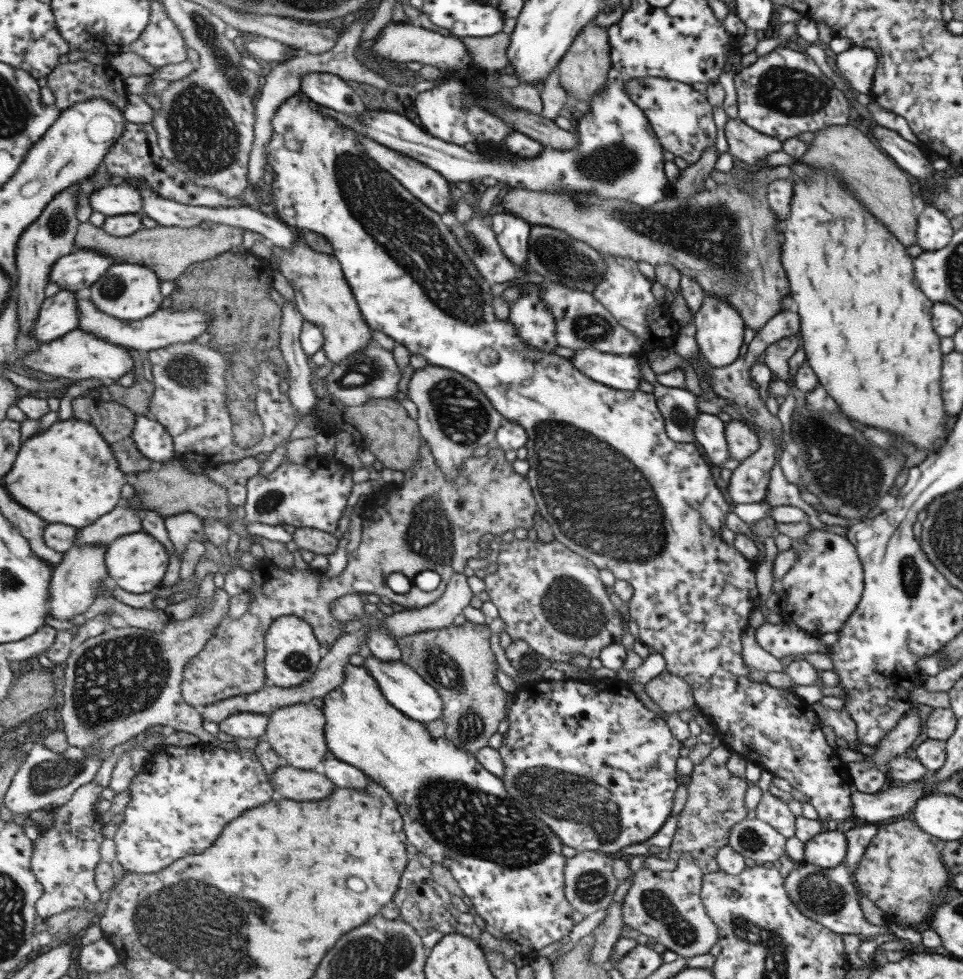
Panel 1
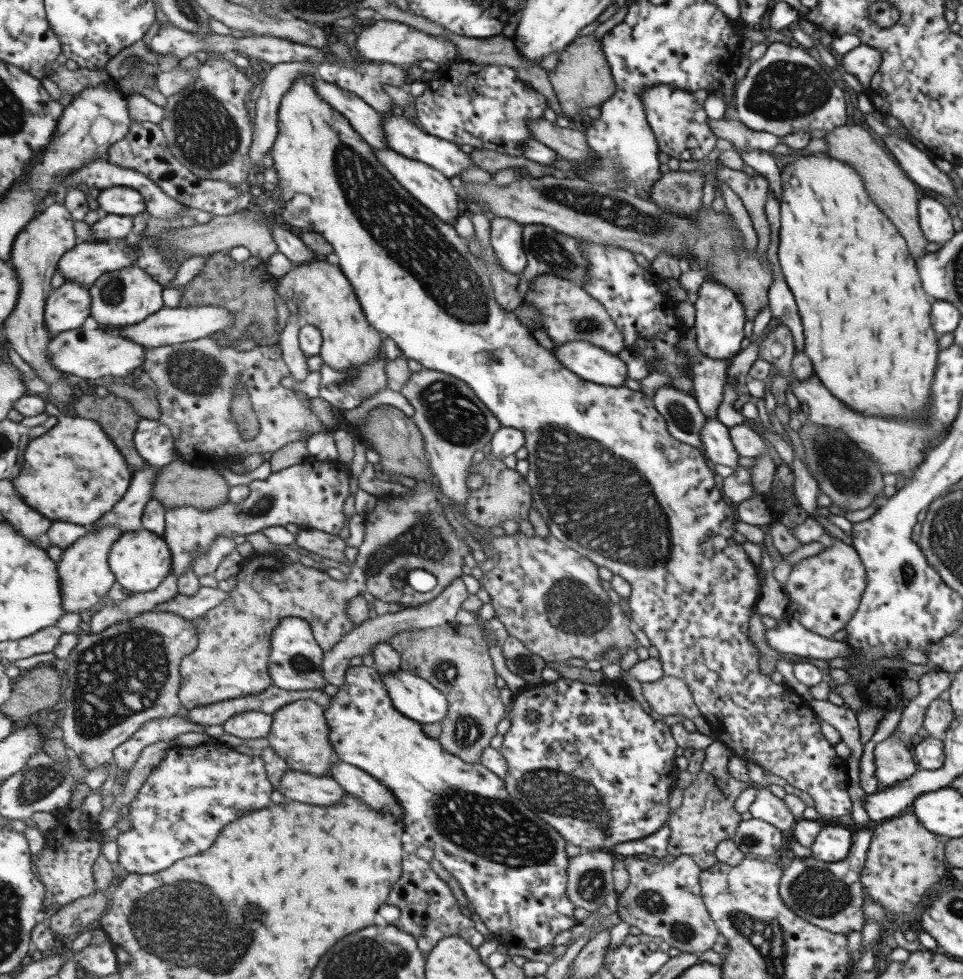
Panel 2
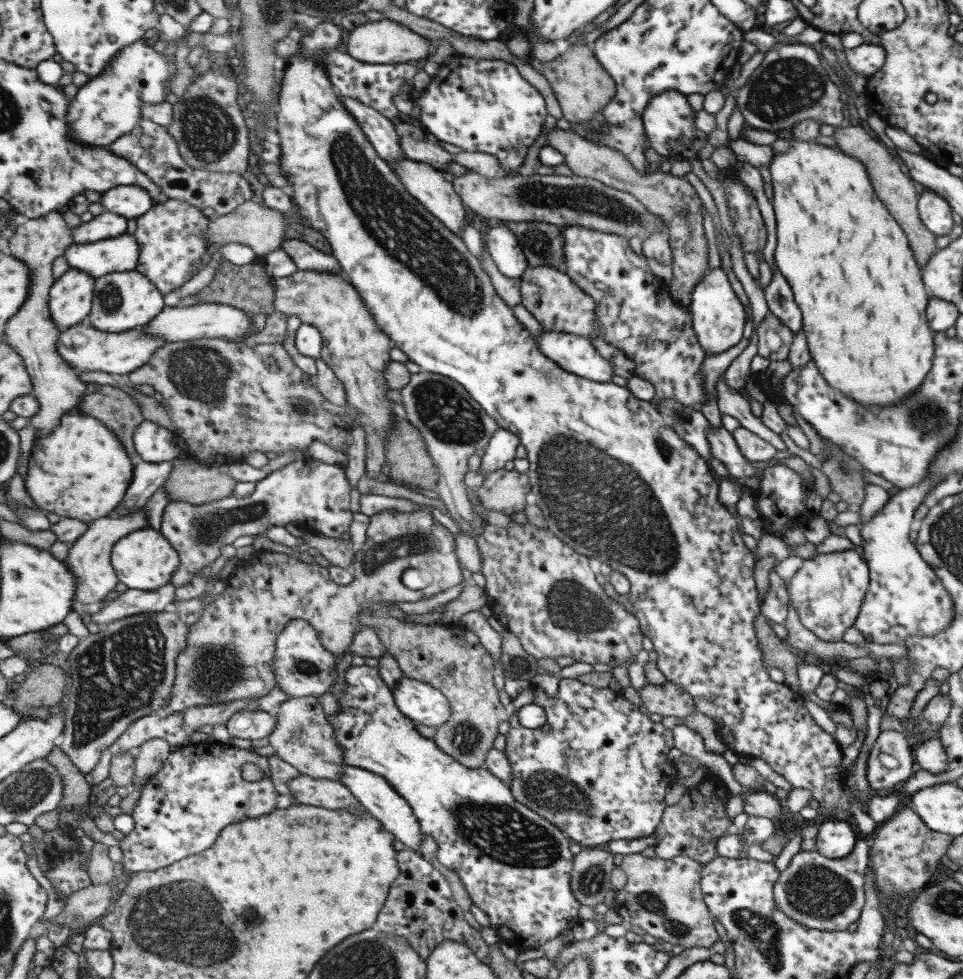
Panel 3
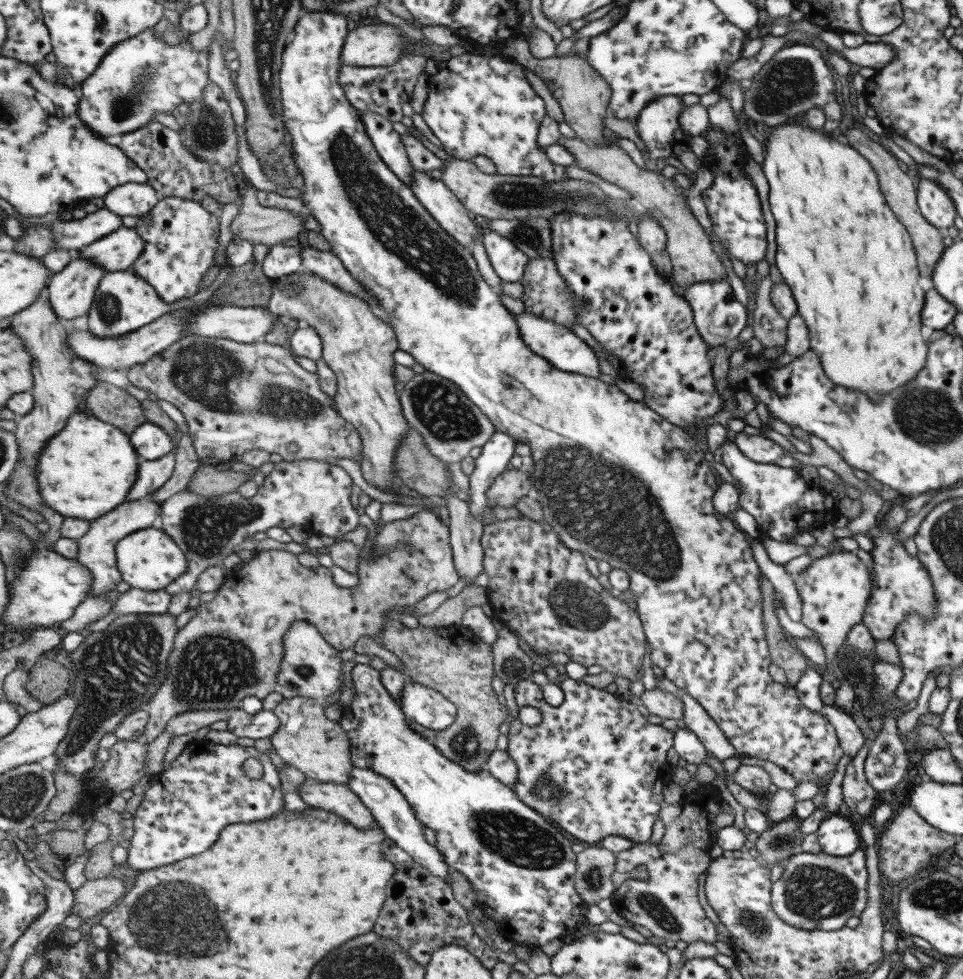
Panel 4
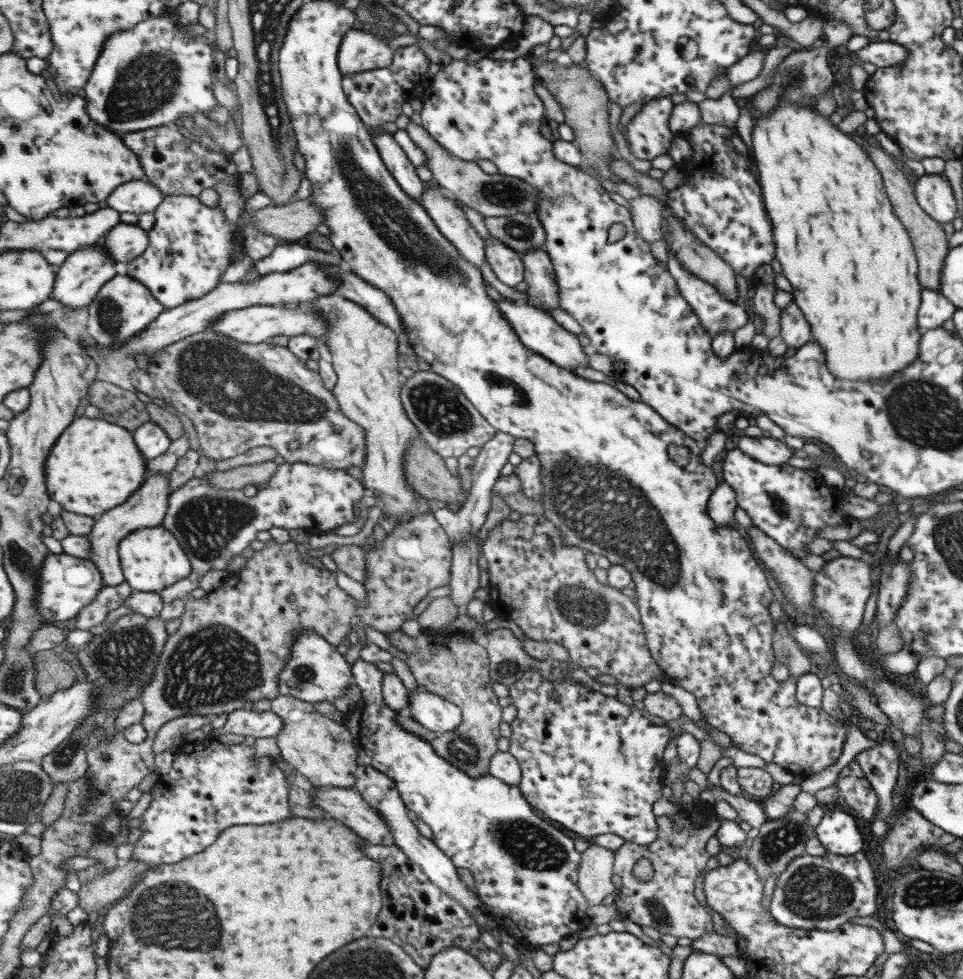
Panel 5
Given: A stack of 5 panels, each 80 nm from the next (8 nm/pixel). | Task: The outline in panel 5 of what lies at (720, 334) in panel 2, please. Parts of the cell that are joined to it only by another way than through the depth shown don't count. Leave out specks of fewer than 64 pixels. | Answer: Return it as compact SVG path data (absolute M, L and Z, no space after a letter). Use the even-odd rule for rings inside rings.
M667 250L666 256L666 268L675 280L675 286L681 293L681 296L687 301L691 310L698 316L700 326L705 329L710 338L718 334L718 332L722 332L722 330L735 331L747 322L747 313L745 313L743 306L738 306L734 302L732 303L724 299L713 285L701 281L690 274L690 272L685 271L677 263L677 259L669 253L669 250Z

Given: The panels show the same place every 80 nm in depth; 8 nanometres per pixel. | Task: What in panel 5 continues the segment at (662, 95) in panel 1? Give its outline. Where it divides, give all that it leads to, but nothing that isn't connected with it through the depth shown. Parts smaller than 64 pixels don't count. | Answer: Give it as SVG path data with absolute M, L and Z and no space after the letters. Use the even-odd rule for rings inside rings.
M669 96L657 97L635 113L625 129L625 142L632 158L651 161L656 156L667 155L676 135L667 125L673 107Z

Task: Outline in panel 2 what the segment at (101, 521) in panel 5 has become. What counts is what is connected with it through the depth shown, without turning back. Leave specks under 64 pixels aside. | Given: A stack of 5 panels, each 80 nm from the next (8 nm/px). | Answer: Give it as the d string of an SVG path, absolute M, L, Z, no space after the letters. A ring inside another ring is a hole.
M102 526L94 528L81 537L75 544L64 549L63 558L58 562L60 583L62 584L63 606L67 613L81 613L101 601L111 586L117 582L115 573L111 570L110 552L112 546L119 540L122 528Z

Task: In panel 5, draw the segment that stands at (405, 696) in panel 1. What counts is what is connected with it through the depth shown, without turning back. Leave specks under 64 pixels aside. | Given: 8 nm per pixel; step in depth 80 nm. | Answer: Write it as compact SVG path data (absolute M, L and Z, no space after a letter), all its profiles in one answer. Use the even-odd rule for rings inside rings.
M430 690L410 692L408 715L440 735L455 730L463 722L459 705Z

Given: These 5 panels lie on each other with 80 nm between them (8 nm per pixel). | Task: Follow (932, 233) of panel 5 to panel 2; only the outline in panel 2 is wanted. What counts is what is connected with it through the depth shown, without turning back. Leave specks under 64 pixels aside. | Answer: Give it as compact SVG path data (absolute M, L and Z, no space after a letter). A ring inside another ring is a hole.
M859 121L854 125L843 125L827 131L824 140L827 145L824 154L831 159L849 165L860 176L865 193L869 195L871 202L891 221L891 224L903 237L911 258L915 261L923 258L927 254L923 248L928 240L922 235L921 229L918 227L916 211L918 198L915 184L899 168L878 138Z

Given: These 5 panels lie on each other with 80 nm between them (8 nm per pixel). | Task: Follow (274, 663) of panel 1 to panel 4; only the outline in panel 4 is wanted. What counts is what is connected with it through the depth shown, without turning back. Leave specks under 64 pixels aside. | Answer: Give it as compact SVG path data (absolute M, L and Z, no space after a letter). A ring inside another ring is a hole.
M295 622L287 632L284 657L278 676L279 690L285 698L309 697L314 699L331 696L339 690L343 674L343 662L339 650L333 647L315 626L307 622Z

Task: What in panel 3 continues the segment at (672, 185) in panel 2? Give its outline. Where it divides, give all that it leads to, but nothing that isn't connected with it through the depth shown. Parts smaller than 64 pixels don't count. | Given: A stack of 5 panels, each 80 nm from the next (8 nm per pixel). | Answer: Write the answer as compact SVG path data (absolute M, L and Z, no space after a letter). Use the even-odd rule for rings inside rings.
M555 127L552 132L547 132L545 137L550 146L559 150L561 155L565 155L567 166L575 175L591 177L611 188L631 194L651 214L666 222L668 243L671 249L670 292L675 300L685 306L688 305L693 287L703 275L710 271L707 268L707 241L703 235L703 227L701 227L702 205L691 184L684 180L683 176L673 176L660 170L655 173L639 174L615 148L596 145L595 142L589 142L587 138L583 138L582 134L575 131L565 132Z

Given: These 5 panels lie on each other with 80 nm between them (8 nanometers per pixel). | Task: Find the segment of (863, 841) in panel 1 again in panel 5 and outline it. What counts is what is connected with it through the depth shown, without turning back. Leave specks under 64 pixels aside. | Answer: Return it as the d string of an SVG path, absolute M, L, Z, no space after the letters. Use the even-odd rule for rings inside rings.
M856 852L851 856L825 853L821 856L799 855L790 860L778 874L769 900L768 913L777 924L810 931L832 931L853 916L871 916L875 913L875 880L866 856Z

